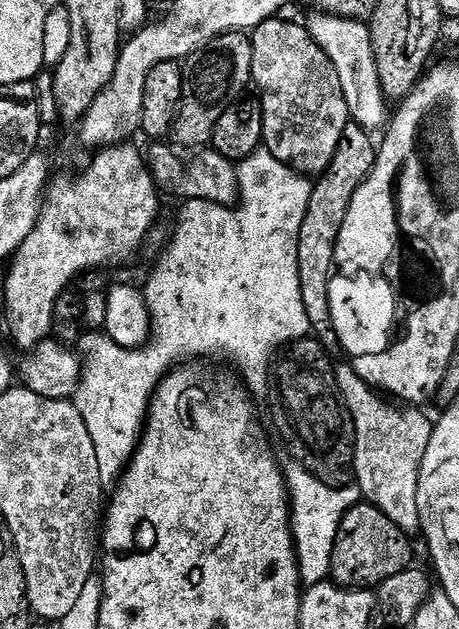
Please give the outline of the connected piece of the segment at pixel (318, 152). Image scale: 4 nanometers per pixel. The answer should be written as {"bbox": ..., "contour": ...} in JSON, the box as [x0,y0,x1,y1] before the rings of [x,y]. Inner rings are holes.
{"bbox":[250,19,350,175],"contour":[[[271,19],[264,21],[259,26],[251,30],[250,44],[252,47],[252,79],[251,84],[256,85],[256,89],[260,92],[260,109],[264,112],[264,125],[262,124],[262,145],[266,150],[272,152],[270,154],[273,162],[279,163],[281,166],[297,171],[300,175],[323,175],[327,173],[332,165],[332,160],[336,158],[336,152],[340,150],[340,145],[344,142],[344,132],[350,123],[350,110],[348,107],[348,99],[344,96],[344,87],[335,66],[328,60],[327,55],[316,45],[309,37],[309,30],[302,27],[299,29],[296,25],[291,25],[288,21],[280,21],[281,19]]]}

